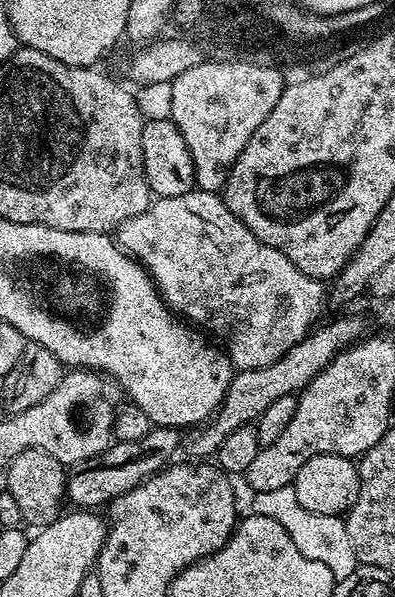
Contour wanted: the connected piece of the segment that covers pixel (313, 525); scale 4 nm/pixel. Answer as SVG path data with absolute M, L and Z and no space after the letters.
M292 488L261 494L253 493L251 497L251 513L270 516L270 520L278 520L278 524L286 528L290 540L298 544L298 552L302 552L302 556L310 556L310 560L326 564L326 568L330 568L330 572L338 580L350 576L350 572L356 570L358 563L354 544L350 544L348 524L343 517L336 516L330 520L329 515L310 512L310 508L302 508L302 504L298 504L295 489Z

